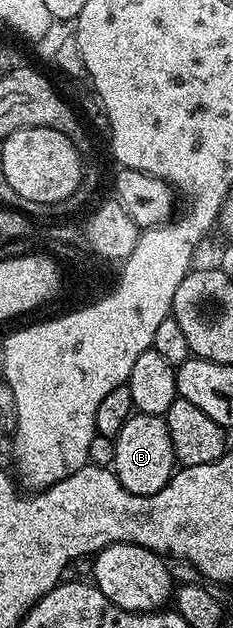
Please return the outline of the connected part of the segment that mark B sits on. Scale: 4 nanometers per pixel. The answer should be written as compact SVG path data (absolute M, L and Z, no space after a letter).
M136 412L121 427L121 431L113 438L115 442L115 478L133 495L153 495L161 491L171 481L171 474L177 468L173 455L173 443L169 439L169 427L163 417Z

